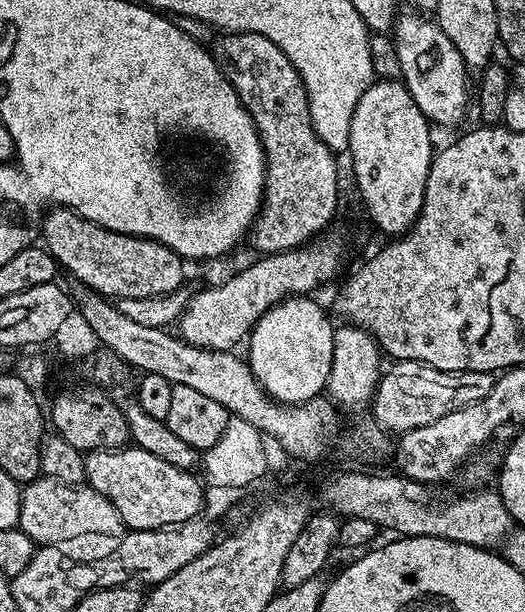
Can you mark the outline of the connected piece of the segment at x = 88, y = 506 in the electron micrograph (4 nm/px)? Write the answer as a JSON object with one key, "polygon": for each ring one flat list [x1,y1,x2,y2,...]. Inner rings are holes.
{"polygon":[[42,476,34,478,32,482,26,483,22,487,19,495,18,529,24,530,37,544,44,546,59,546,67,544,63,542,75,542,78,538,89,537,90,534,100,534,103,538,118,540,125,533,125,527,117,508,113,508,113,504,109,504,109,500,105,496,101,496,101,492,97,492,92,486,86,484,70,486]]}

